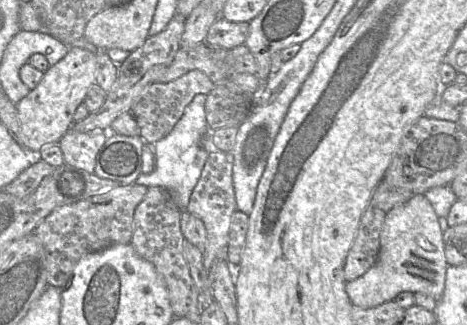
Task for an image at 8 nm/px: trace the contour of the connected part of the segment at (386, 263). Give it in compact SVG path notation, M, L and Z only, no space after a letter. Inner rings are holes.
M414 194L406 203L387 213L380 233L376 261L365 274L345 283L346 294L353 306L375 307L394 300L404 291L422 292L436 300L441 298L448 264L438 218L424 194Z

